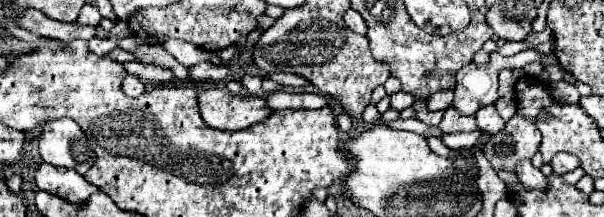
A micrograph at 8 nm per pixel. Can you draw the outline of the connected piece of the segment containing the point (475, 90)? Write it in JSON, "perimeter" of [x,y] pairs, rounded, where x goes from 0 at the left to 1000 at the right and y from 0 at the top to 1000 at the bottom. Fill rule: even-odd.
{"perimeter":[[[873,230],[858,244],[858,253],[848,253],[848,263],[831,263],[828,244],[815,244],[811,253],[811,281],[801,290],[801,300],[788,300],[788,290],[778,290],[772,300],[768,318],[762,318],[762,336],[755,336],[755,401],[752,401],[752,456],[748,456],[748,484],[762,530],[785,530],[788,502],[801,493],[801,484],[811,484],[811,475],[821,475],[825,456],[825,336],[831,318],[851,318],[866,313],[871,290],[891,286],[901,313],[907,300],[925,295],[919,253],[904,253],[896,267],[894,253],[884,230]]]}

